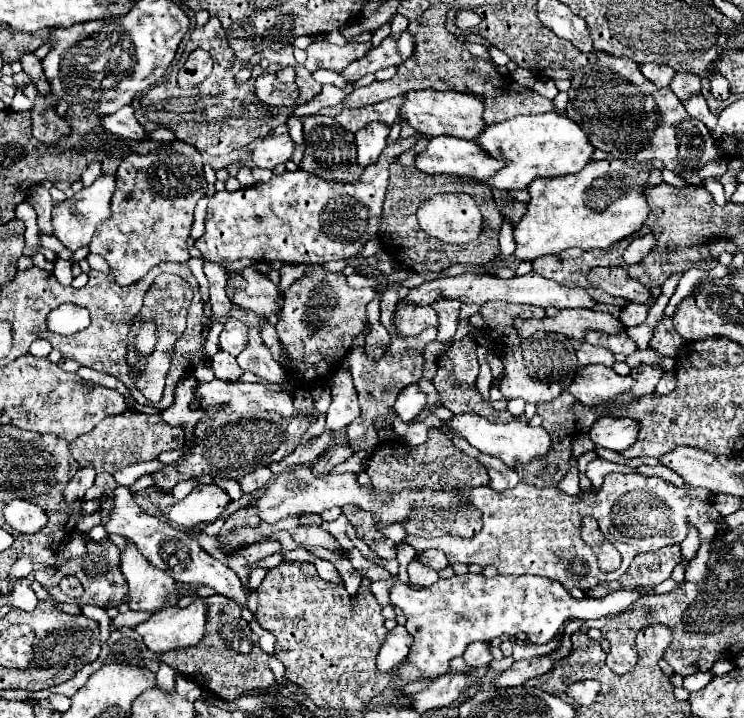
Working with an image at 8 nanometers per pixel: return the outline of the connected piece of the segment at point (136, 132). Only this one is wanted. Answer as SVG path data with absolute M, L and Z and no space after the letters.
M126 105L120 111L104 117L102 127L106 127L114 135L128 137L128 139L134 139L134 141L144 141L148 137L148 131L142 129L142 125L136 121L132 105Z

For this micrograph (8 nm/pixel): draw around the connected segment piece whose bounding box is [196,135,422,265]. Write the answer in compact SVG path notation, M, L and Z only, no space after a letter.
M420 137L386 147L380 159L366 167L362 177L352 183L324 181L296 169L292 173L284 171L268 183L256 183L234 193L214 193L208 203L206 233L196 241L196 247L206 261L218 265L230 265L242 257L262 263L284 261L306 265L356 257L362 251L362 243L352 241L352 237L374 237L378 233L390 163L414 147Z

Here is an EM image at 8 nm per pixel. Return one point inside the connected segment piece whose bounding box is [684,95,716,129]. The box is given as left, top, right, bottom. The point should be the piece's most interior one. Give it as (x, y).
(696, 106)

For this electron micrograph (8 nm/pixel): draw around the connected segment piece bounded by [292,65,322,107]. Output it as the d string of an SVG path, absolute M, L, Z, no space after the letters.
M302 65L296 67L296 81L294 81L294 83L298 85L300 95L298 95L298 99L296 99L296 103L294 103L292 107L310 103L310 101L314 101L314 99L320 95L320 87L322 87L322 85L320 85L320 83L312 77L312 73L310 73L306 67L302 67Z

